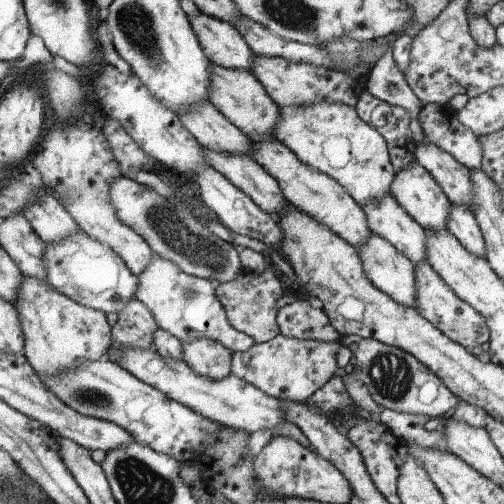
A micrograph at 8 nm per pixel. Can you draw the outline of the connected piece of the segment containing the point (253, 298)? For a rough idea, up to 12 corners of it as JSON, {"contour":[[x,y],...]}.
{"contour":[[273,265],[220,284],[231,326],[276,339],[282,284]]}

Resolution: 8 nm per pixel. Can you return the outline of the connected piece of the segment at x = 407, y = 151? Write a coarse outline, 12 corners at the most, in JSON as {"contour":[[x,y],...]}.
{"contour":[[364,93],[355,110],[387,140],[391,162],[416,162],[404,108]]}

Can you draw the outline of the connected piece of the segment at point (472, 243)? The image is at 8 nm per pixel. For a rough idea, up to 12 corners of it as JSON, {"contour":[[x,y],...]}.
{"contour":[[451,204],[448,231],[474,256],[486,258],[482,230],[466,206]]}

